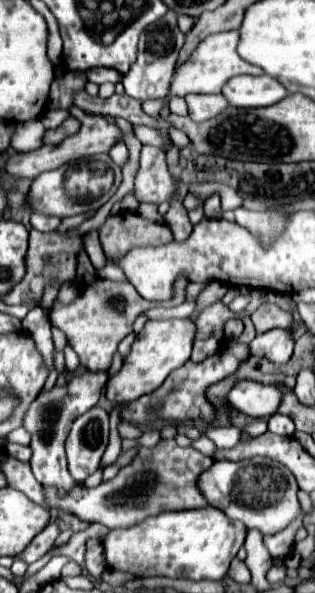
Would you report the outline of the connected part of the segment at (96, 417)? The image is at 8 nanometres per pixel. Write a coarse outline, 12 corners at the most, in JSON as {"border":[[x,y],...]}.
{"border":[[93,406],[73,422],[65,450],[77,482],[97,470],[109,414]]}

